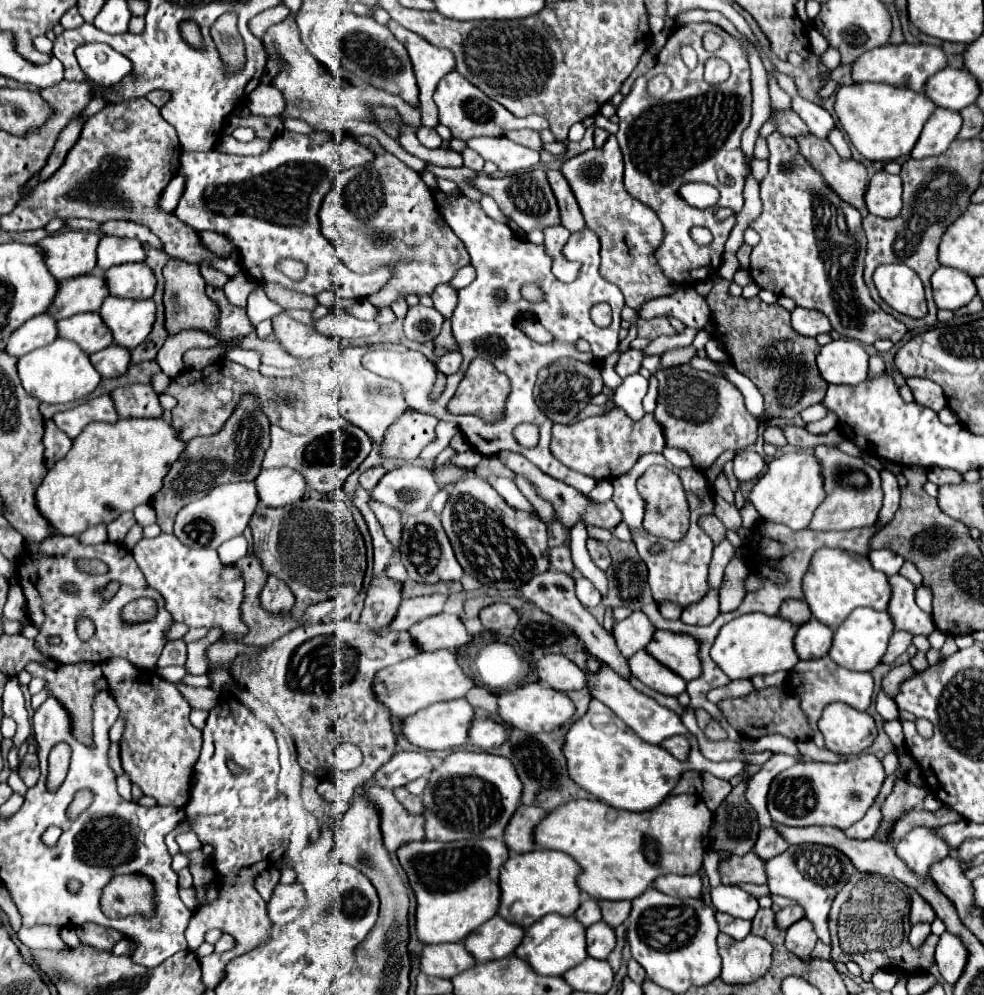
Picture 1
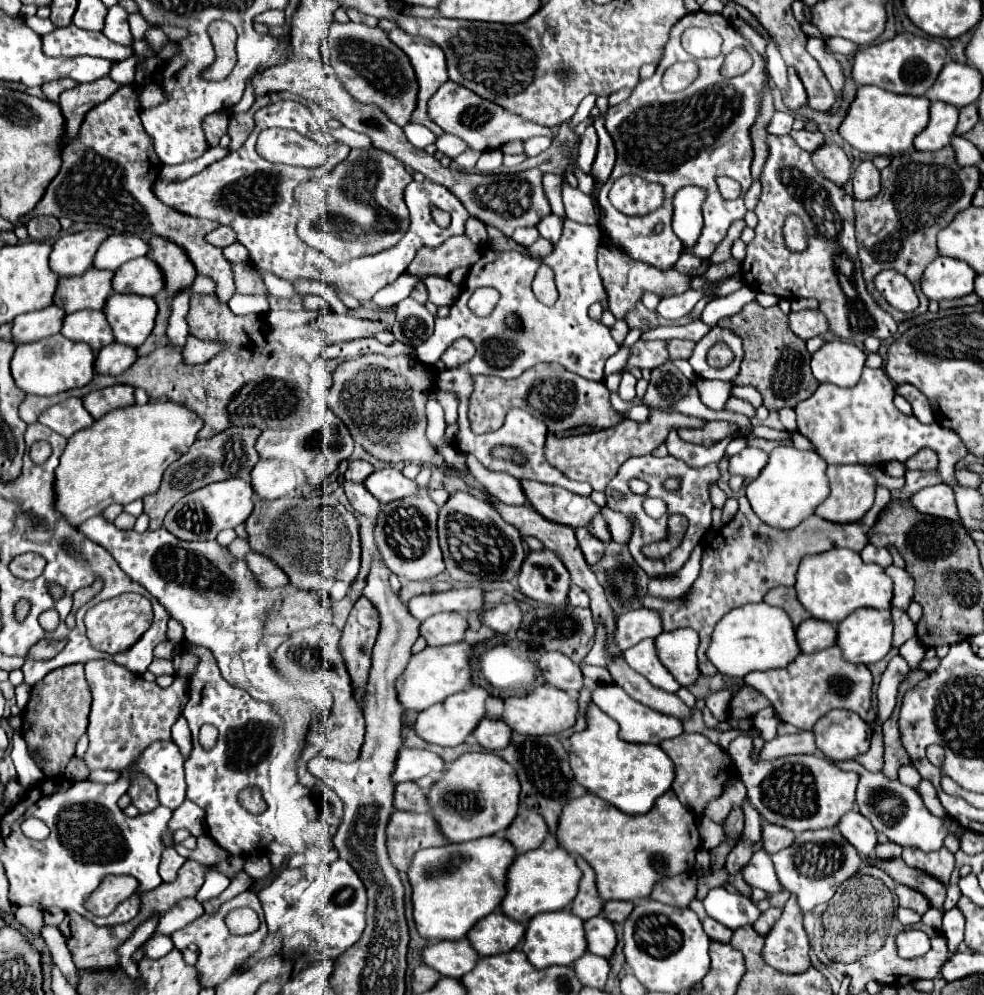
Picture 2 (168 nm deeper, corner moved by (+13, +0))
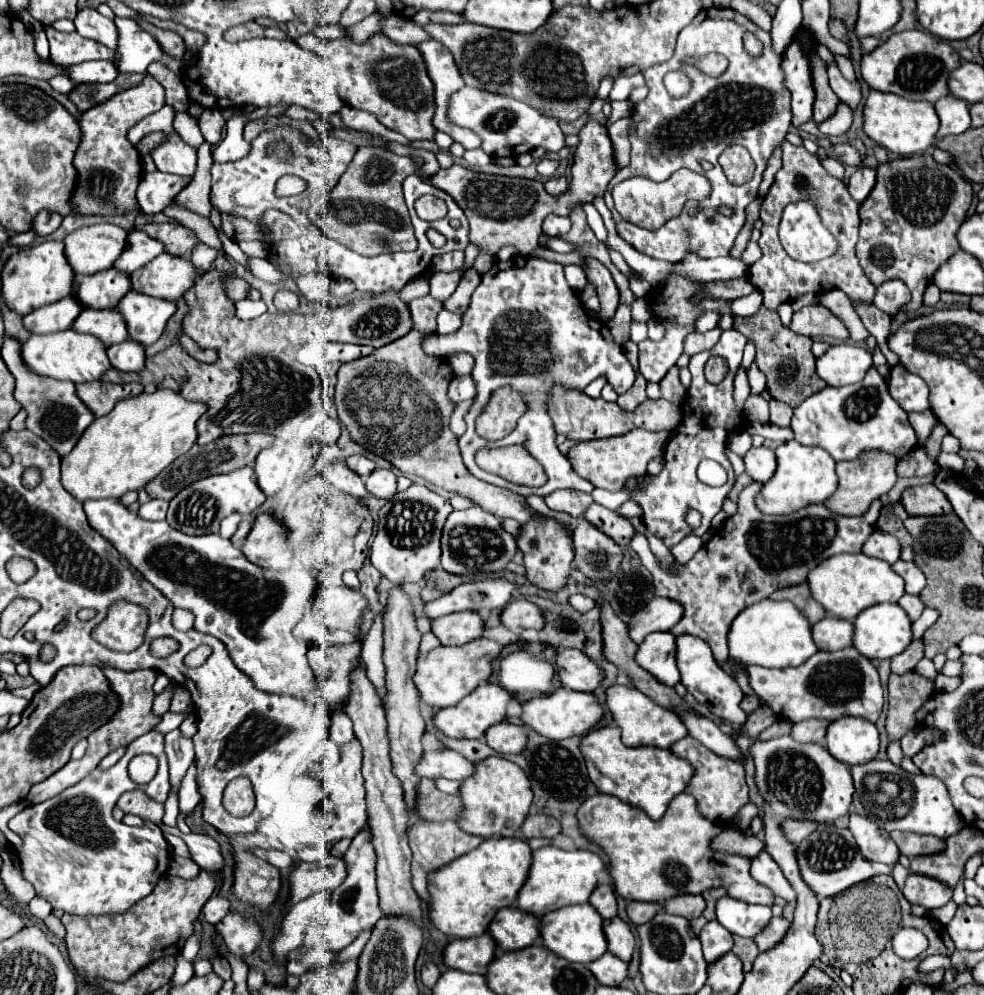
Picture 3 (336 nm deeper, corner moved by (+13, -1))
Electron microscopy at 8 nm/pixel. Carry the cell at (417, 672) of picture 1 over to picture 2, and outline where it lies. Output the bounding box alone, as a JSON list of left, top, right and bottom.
[395,641,473,711]

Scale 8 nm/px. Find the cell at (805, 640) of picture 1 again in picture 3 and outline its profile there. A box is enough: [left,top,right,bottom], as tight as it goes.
[813,616,853,650]

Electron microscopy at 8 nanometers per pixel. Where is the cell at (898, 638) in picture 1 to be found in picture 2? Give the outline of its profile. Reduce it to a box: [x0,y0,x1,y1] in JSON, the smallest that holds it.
[891,609,915,649]

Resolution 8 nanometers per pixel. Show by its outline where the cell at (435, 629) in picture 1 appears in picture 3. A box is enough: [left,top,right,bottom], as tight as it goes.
[433,612,485,646]

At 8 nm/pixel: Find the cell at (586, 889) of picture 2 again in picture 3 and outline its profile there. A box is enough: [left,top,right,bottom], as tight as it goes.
[589,884,617,918]

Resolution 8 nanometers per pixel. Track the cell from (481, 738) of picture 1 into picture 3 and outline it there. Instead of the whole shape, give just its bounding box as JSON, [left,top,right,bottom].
[485,722,527,754]

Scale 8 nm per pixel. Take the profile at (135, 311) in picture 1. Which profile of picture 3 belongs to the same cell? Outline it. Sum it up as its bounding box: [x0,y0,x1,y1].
[117,290,177,346]

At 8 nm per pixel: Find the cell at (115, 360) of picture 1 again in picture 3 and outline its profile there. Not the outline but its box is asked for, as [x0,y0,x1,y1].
[107,340,145,372]

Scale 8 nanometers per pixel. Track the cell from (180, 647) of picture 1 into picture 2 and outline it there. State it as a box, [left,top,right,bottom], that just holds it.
[149,659,173,675]

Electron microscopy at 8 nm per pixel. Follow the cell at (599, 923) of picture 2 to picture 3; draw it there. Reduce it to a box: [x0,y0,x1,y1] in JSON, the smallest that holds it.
[603,916,635,962]

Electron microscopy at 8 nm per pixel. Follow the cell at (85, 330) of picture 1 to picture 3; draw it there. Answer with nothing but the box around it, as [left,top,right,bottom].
[73,310,129,346]

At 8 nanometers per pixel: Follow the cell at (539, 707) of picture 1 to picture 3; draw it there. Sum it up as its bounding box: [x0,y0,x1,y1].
[521,688,605,740]

